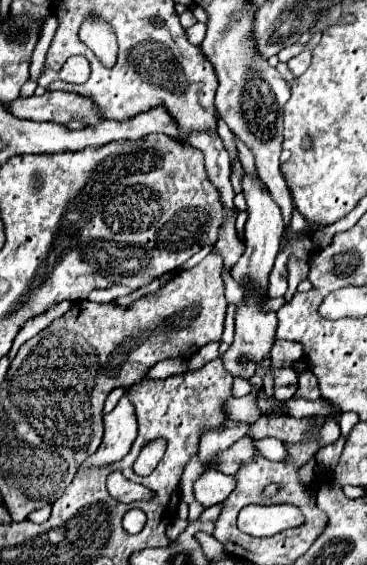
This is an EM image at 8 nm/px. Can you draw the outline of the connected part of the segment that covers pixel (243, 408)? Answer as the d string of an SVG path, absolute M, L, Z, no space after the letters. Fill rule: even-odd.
M254 389L242 399L230 397L230 401L226 404L226 416L232 419L242 419L244 423L252 425L262 415L256 401L258 401L258 389Z

